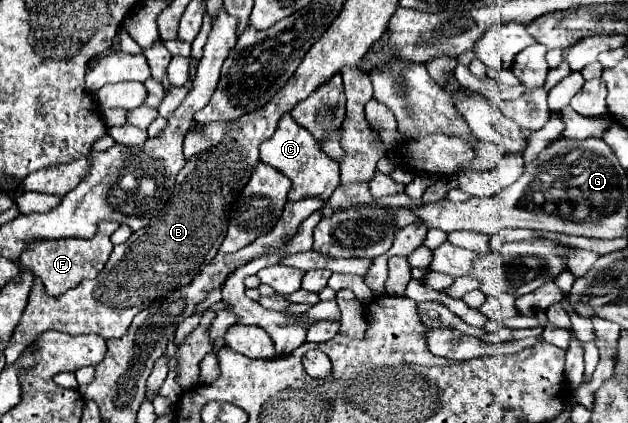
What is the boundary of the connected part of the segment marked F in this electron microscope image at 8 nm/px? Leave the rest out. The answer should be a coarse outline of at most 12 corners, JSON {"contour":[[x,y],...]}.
{"contour":[[102,221],[92,239],[36,241],[18,259],[58,297],[94,279],[120,225]]}

